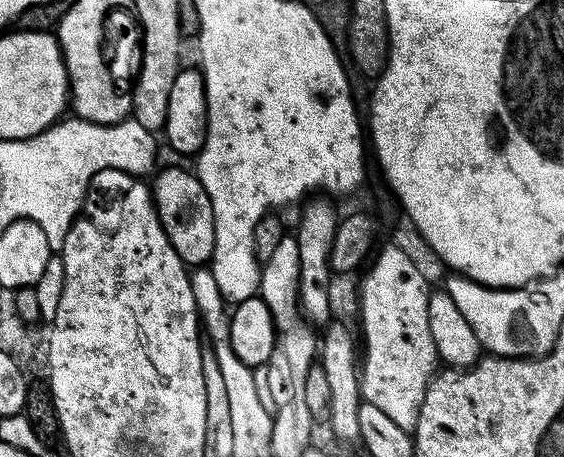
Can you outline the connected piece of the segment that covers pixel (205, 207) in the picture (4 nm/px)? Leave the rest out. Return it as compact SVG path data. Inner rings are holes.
M166 168L155 180L152 180L154 193L154 208L158 211L160 222L164 226L164 234L168 234L168 242L180 254L180 258L187 266L206 266L214 257L214 243L216 242L216 230L214 229L214 211L212 202L204 190L204 186L198 180L193 171L185 172L182 168Z

